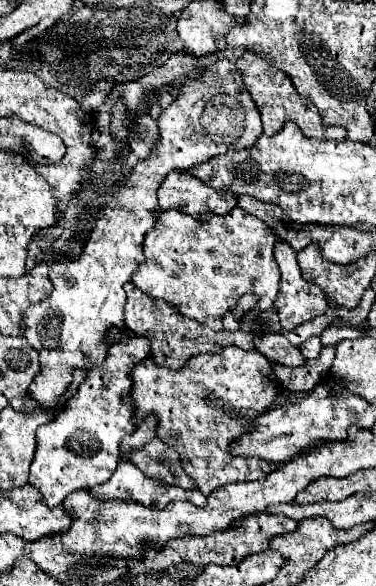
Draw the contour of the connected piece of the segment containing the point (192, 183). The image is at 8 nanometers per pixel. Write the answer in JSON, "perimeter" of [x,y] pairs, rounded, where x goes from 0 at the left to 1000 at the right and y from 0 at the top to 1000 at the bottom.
{"perimeter":[[[460,292],[423,319],[423,353],[471,357],[519,374],[545,363],[604,367],[630,353],[630,333],[566,323],[497,292]]]}

